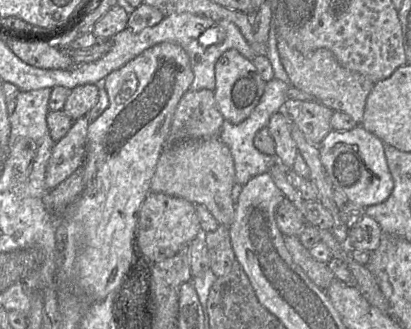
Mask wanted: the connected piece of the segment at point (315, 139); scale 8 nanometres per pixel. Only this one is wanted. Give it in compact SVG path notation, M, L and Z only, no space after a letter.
M287 99L283 110L310 144L318 146L332 130L330 120L334 110L316 100Z

